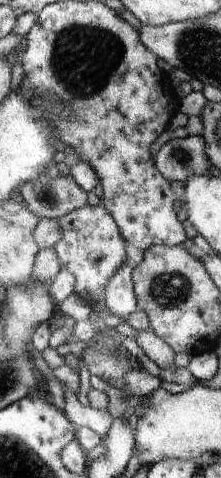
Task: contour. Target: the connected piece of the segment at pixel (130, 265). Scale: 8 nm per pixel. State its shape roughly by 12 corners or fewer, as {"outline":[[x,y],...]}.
{"outline":[[131,244],[131,260],[108,281],[109,313],[126,321],[137,310],[132,271],[144,250]]}

